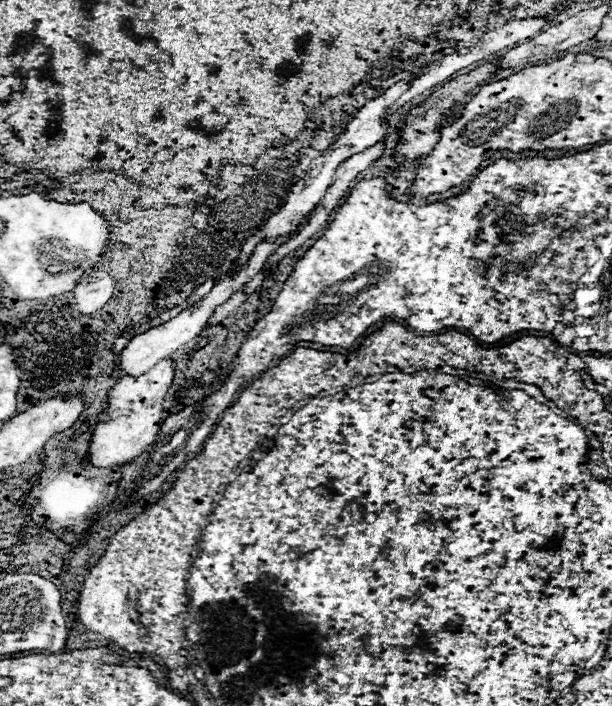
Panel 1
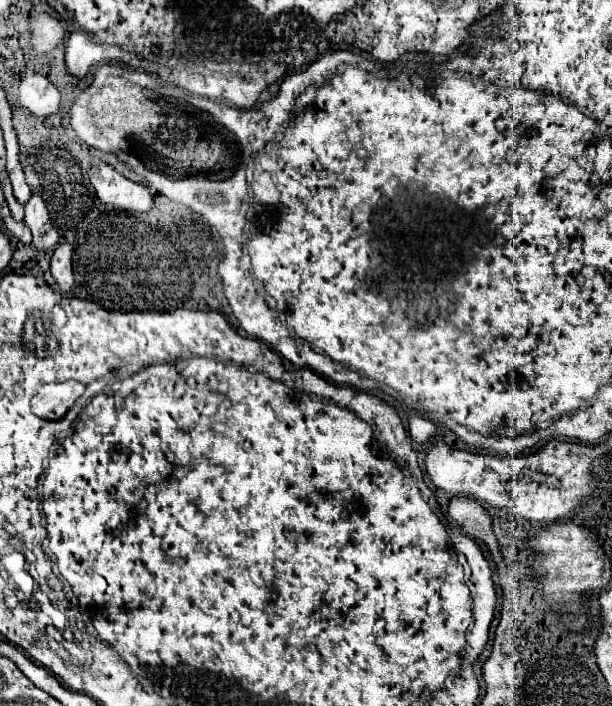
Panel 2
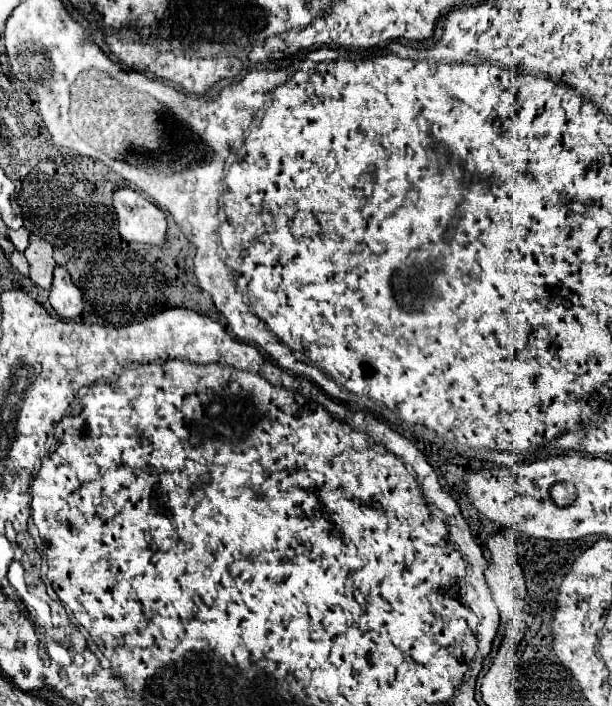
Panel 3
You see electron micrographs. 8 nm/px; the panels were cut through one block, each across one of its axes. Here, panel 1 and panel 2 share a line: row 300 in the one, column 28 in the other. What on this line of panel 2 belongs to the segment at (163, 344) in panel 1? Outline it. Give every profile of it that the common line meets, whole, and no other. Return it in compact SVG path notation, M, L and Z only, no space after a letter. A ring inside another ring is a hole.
M32 194L30 200L24 204L26 208L26 224L32 230L32 244L38 250L48 250L52 246L56 246L58 242L58 230L54 230L54 224L50 222L50 212L46 208L46 204L42 202L42 198L38 194Z

